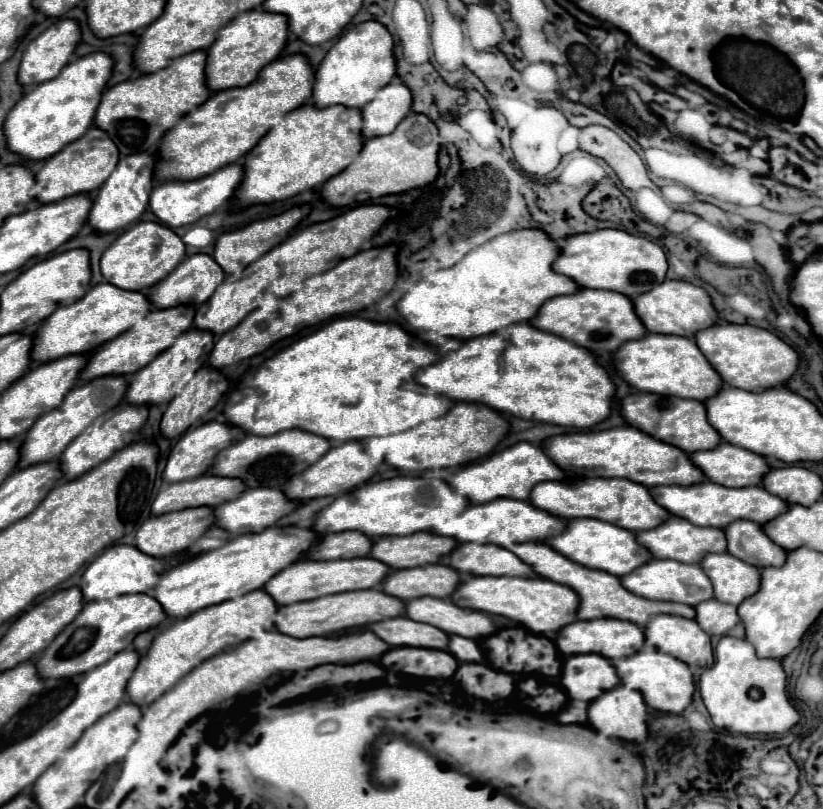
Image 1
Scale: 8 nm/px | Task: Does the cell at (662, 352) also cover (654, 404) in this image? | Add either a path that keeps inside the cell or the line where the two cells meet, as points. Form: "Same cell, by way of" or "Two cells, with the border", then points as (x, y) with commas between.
Two cells, with the border (634, 391), (656, 393), (657, 395), (680, 397), (683, 399), (692, 399), (704, 402)

